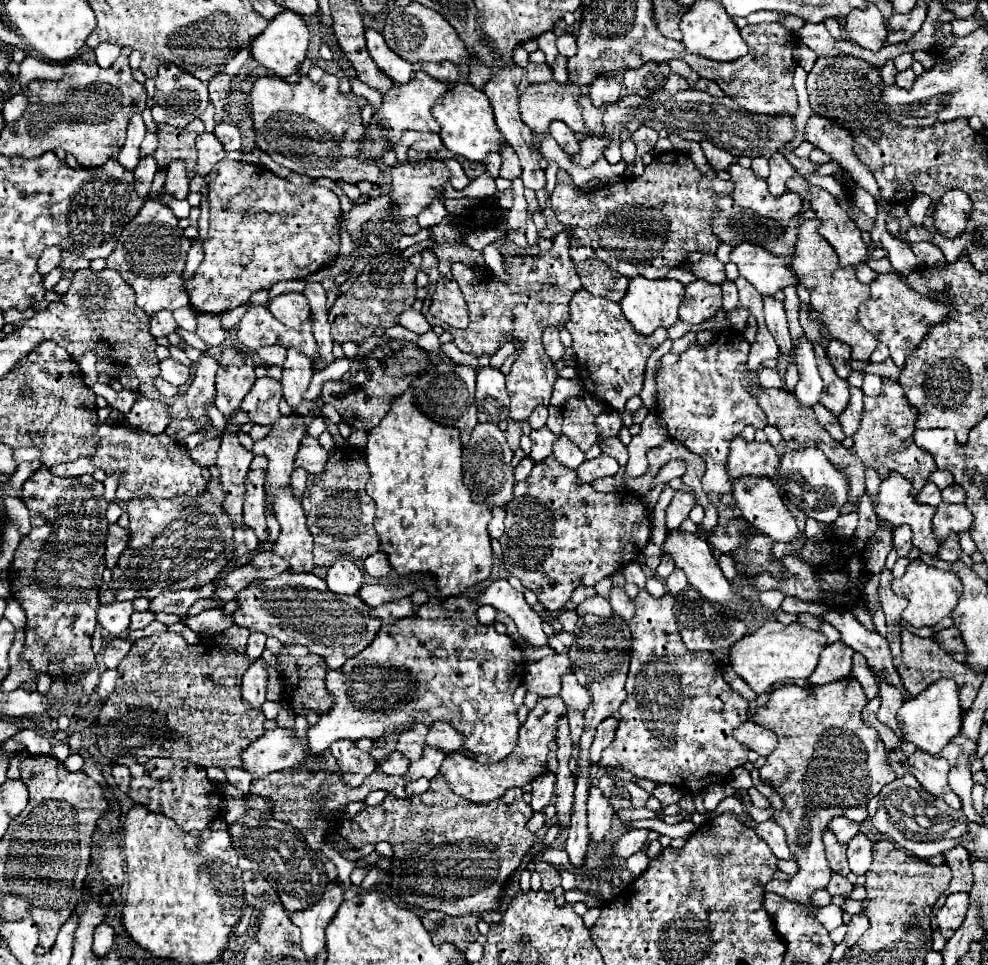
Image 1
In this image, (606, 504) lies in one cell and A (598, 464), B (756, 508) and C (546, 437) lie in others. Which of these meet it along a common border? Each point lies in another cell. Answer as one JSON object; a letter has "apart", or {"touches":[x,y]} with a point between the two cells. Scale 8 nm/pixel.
{"A":{"touches":[580,480]},"B":"apart","C":{"touches":[543,459]}}

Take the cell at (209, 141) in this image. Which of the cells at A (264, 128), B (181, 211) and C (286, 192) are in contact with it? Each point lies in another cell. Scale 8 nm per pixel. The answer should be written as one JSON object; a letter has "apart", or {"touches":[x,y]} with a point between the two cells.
{"A":"apart","B":"apart","C":{"touches":[216,163]}}

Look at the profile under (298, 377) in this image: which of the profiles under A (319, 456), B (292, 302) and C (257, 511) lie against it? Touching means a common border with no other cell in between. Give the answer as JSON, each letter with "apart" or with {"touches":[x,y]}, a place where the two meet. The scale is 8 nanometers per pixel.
{"A":"apart","B":"apart","C":"apart"}

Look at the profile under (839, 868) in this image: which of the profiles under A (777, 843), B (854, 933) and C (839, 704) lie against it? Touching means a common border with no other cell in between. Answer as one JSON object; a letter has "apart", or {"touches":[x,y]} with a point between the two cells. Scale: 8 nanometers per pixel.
{"A":"apart","B":"apart","C":{"touches":[824,850]}}

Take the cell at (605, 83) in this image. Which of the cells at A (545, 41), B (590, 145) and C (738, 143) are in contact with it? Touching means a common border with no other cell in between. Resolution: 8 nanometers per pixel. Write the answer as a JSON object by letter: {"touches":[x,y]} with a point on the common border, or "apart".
{"A":"apart","B":"apart","C":{"touches":[612,103]}}

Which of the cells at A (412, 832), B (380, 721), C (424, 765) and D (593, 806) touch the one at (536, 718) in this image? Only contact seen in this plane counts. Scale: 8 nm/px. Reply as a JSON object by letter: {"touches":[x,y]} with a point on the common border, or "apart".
{"A":{"touches":[461,795]},"B":{"touches":[506,756]},"C":{"touches":[441,763]},"D":"apart"}

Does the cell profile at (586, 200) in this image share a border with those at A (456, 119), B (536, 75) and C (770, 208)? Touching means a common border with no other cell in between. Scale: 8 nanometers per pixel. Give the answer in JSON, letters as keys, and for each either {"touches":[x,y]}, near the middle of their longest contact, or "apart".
{"A":"apart","B":"apart","C":{"touches":[733,186]}}

